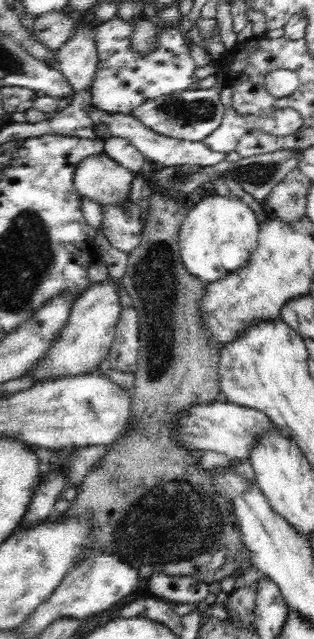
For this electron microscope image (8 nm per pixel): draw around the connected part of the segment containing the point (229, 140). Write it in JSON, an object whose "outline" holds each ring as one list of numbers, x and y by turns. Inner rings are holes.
{"outline":[[229,88,221,90,220,99,224,106,226,106,226,115,224,115,222,123,202,142,212,151,227,154,234,151,240,137,254,127,254,119,257,119,257,117,251,117,251,115,248,115,248,117,238,117,234,113,234,110,230,107,231,91]]}

